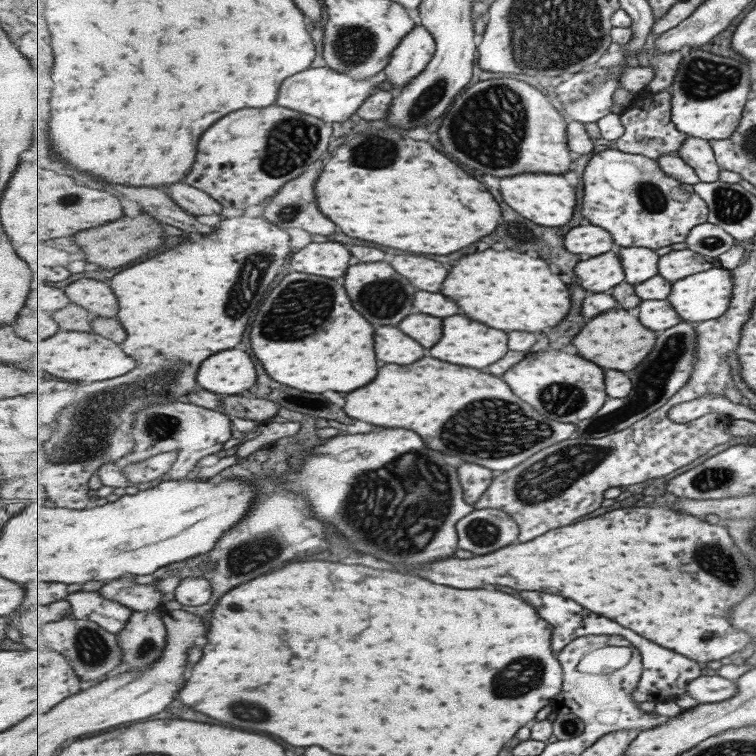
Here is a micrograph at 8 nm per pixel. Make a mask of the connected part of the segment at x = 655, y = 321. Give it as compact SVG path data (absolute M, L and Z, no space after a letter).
M668 298L665 300L643 300L635 312L643 320L643 324L660 331L676 327L684 320Z

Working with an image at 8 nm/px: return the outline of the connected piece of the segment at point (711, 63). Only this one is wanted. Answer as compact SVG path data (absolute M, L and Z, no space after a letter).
M692 49L683 57L675 83L671 87L673 108L671 119L677 129L689 136L705 140L725 140L733 136L743 118L743 110L749 102L753 78L747 62L717 56L711 52Z

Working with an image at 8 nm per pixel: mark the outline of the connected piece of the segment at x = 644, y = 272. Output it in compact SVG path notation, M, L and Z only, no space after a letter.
M645 247L618 248L619 257L623 259L626 282L634 285L647 282L659 275L659 256L655 249Z

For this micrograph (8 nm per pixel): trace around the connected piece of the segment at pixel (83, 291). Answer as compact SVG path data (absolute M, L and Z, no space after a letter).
M81 278L73 281L65 288L71 302L83 306L99 316L113 318L119 314L119 302L115 292L111 290L109 284L93 280L91 278Z

